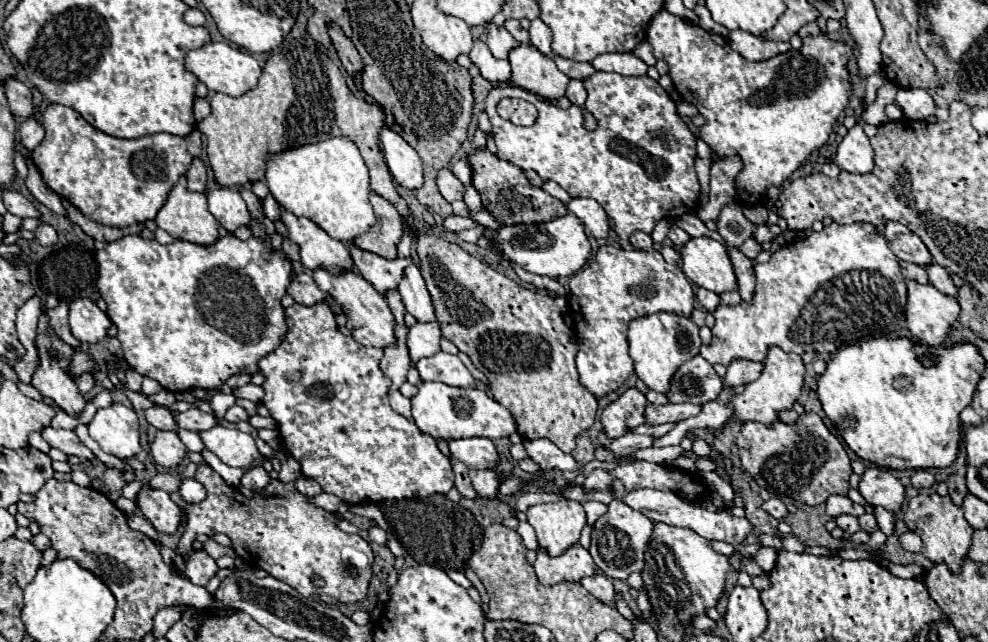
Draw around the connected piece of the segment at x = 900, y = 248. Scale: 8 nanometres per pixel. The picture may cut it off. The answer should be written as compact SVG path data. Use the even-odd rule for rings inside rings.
M886 222L886 242L890 250L898 256L898 260L906 260L918 266L930 266L932 256L928 254L928 248L912 230L908 230L900 222Z

